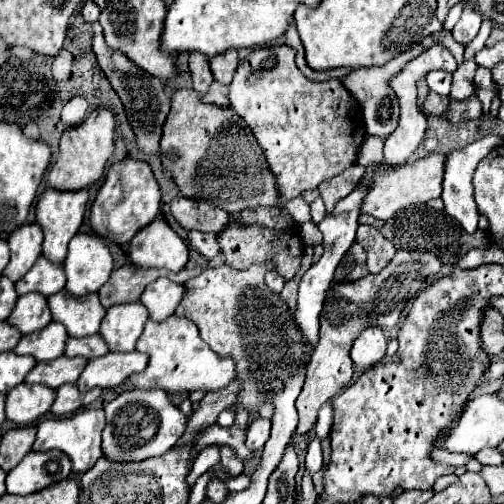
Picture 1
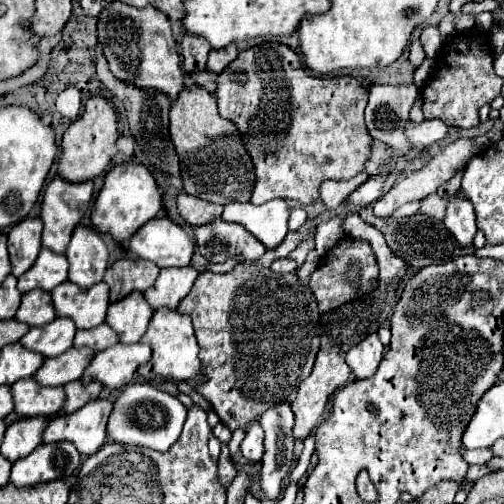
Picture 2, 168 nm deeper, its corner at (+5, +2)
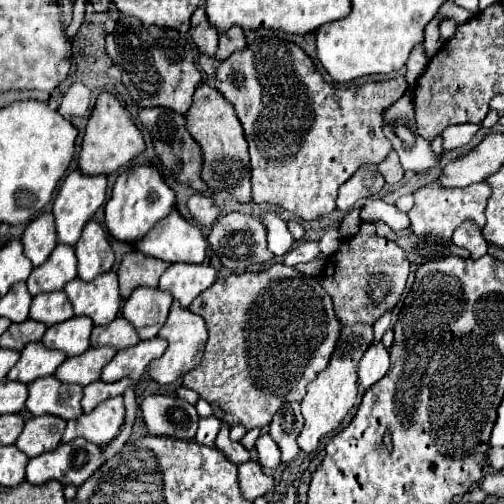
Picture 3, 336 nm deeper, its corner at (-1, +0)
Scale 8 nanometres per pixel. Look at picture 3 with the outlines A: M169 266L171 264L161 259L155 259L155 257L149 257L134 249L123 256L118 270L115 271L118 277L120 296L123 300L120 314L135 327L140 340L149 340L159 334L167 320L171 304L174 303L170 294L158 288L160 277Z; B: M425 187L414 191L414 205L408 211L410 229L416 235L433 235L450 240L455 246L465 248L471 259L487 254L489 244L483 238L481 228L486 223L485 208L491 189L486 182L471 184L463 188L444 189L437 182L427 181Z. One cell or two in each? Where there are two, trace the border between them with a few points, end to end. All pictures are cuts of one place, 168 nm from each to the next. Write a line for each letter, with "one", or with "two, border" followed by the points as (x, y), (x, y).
A: two, border (157, 288), (139, 286), (123, 301)
B: two, border (480, 228), (472, 220), (467, 219), (452, 233), (450, 240)

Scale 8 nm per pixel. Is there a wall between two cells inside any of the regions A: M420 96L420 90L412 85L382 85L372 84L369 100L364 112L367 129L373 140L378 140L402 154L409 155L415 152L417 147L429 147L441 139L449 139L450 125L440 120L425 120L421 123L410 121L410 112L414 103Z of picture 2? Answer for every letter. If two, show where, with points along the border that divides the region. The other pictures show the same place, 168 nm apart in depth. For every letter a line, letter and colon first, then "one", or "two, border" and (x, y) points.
A: two, border (409, 120), (404, 125), (404, 135), (408, 139), (412, 150)

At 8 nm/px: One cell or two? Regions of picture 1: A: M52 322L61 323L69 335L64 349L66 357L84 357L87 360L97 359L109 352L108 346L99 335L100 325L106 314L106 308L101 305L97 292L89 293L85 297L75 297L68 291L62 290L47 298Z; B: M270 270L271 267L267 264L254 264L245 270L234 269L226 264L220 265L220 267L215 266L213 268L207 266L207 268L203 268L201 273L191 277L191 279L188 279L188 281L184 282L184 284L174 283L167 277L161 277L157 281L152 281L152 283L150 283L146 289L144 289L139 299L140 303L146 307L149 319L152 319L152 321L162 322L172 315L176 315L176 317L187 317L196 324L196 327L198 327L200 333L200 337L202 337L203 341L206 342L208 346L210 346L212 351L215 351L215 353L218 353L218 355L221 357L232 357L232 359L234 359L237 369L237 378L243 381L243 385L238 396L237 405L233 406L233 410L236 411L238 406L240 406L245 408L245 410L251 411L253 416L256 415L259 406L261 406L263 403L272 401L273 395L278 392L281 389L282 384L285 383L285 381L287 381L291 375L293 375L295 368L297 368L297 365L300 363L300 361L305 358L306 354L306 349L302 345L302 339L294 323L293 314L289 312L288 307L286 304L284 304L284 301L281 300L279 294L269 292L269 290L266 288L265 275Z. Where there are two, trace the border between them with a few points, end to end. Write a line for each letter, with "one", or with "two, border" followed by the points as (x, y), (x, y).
A: two, border (98, 334), (83, 336), (69, 338)
B: two, border (183, 284), (183, 296), (174, 309), (173, 314)

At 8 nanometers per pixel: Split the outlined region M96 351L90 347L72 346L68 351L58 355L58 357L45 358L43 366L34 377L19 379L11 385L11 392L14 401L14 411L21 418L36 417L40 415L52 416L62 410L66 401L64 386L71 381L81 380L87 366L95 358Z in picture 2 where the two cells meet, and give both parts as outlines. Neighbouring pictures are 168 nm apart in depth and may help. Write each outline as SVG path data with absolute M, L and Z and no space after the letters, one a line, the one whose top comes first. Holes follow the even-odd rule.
M72 346L58 357L45 358L34 378L44 386L65 386L71 381L81 380L95 355L96 351L90 347Z
M34 377L19 379L11 385L14 411L21 418L52 416L62 410L66 401L64 386L40 385Z

